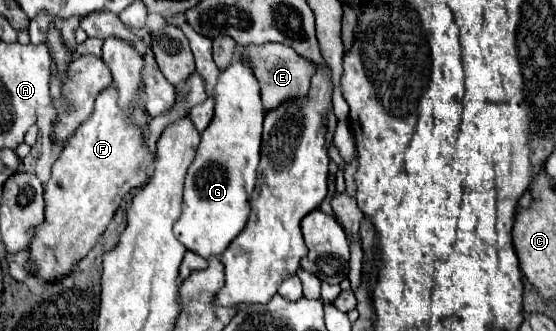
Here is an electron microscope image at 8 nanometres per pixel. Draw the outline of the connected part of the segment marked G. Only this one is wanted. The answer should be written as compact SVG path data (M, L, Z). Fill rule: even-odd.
M236 56L232 64L220 72L212 98L214 118L202 132L200 146L188 168L182 216L174 224L176 238L202 258L220 256L246 228L250 216L250 196L256 188L256 170L260 162L264 106L254 68L246 56Z

